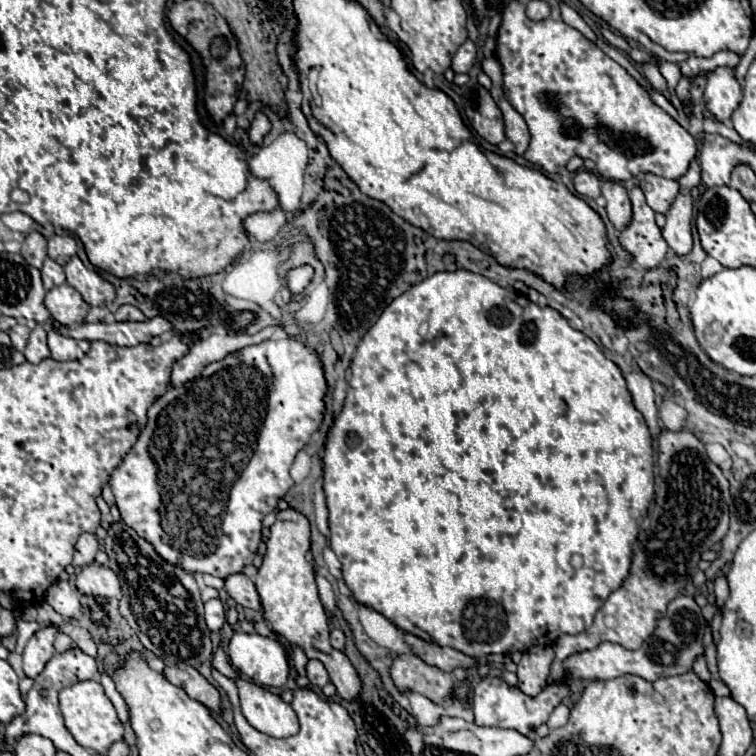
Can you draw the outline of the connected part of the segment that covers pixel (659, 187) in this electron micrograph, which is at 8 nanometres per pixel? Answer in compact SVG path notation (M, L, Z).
M651 176L649 180L645 180L645 184L641 184L641 190L645 192L649 206L661 214L669 210L673 198L677 196L677 188L679 186L675 180L665 180L657 176Z

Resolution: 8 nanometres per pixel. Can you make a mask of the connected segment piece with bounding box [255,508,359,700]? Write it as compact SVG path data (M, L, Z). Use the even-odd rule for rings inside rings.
M295 508L281 510L277 514L275 524L271 526L271 536L267 540L267 554L263 558L263 566L255 576L255 586L263 604L263 614L273 632L305 648L307 658L317 658L325 664L331 682L337 688L337 694L343 700L355 700L359 696L359 676L341 650L335 650L329 644L329 626L327 614L317 594L315 570L307 560L307 552L311 550L311 528L305 514Z

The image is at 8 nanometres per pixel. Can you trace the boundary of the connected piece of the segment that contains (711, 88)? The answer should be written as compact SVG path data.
M717 68L715 72L711 72L703 94L707 114L711 114L719 122L727 122L731 120L731 112L735 112L741 98L741 86L731 74L731 68Z

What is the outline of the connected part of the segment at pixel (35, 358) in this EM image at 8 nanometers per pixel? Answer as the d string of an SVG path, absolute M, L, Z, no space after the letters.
M35 326L35 330L31 332L29 344L27 344L23 354L25 354L27 362L31 362L31 364L39 364L41 360L51 358L49 348L47 348L47 332L43 330L43 326Z

